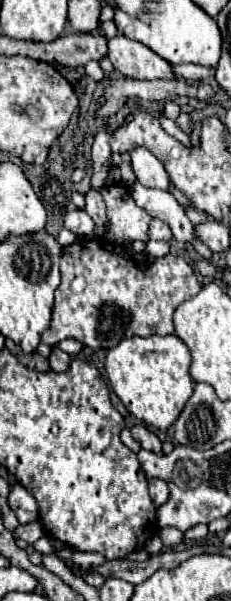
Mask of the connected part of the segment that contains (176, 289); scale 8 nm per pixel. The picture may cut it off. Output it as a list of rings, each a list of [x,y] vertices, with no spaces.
[[[99,238],[75,240],[63,248],[61,256],[61,284],[55,290],[55,304],[51,314],[51,326],[41,334],[47,346],[55,346],[65,338],[75,338],[89,348],[113,348],[129,336],[171,334],[175,308],[193,298],[201,290],[201,282],[195,270],[177,254],[167,254],[149,266],[139,266],[123,250],[121,244],[109,244]]]

